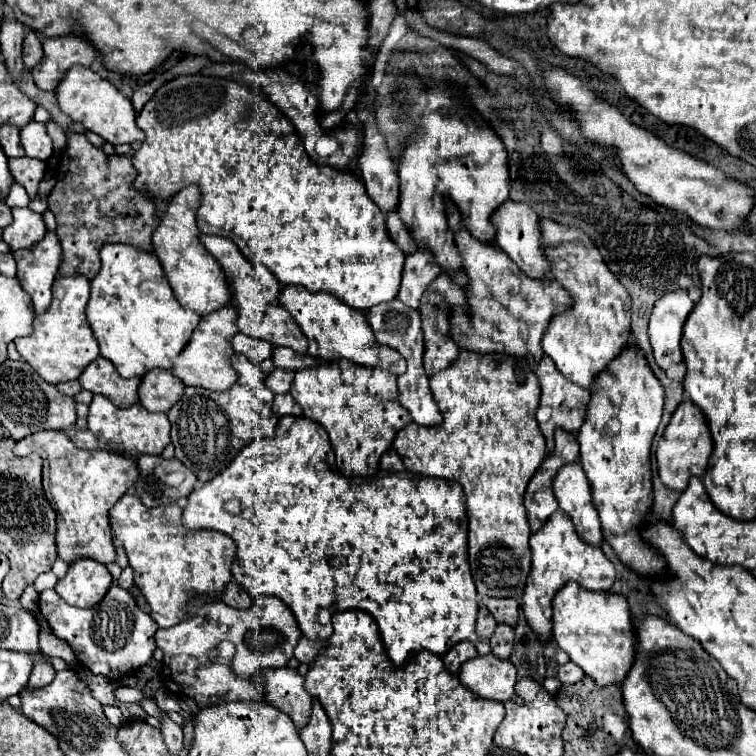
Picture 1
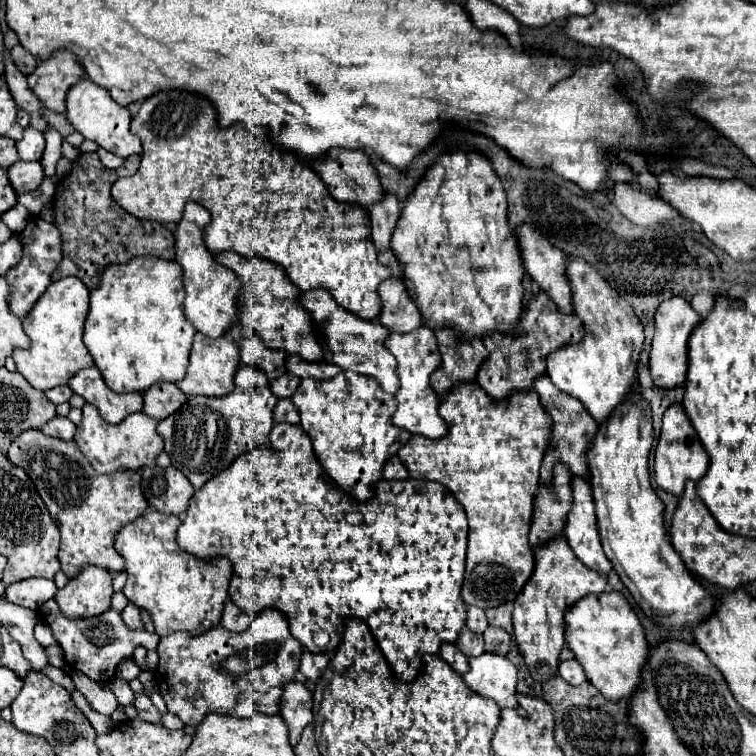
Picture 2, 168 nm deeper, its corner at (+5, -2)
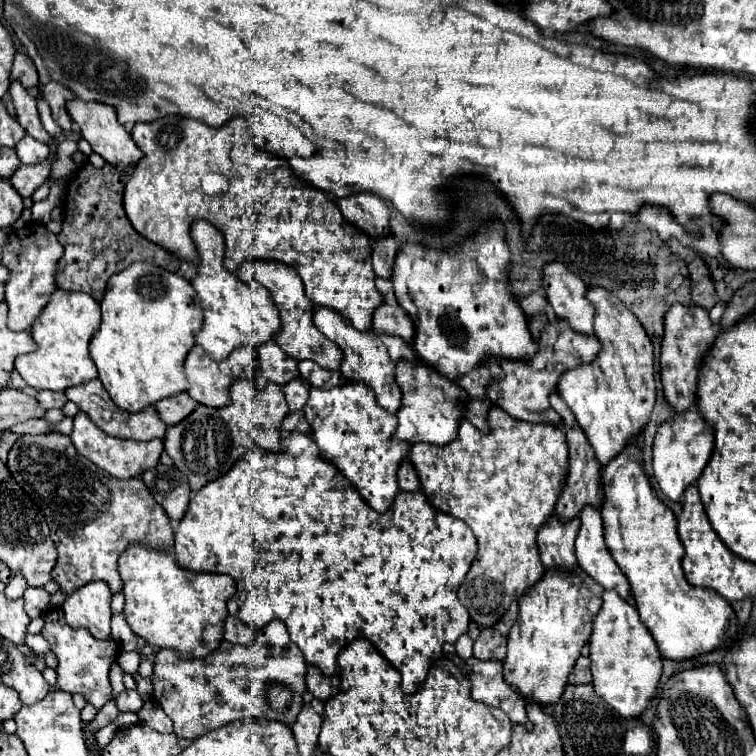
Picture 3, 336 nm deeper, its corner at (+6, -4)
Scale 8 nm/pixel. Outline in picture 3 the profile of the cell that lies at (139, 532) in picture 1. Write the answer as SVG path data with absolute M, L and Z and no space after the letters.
M140 544L130 546L118 560L120 566L120 576L124 582L124 596L126 596L126 606L124 606L124 616L132 632L140 638L144 638L148 644L158 646L158 648L168 648L174 650L180 658L204 658L212 654L220 642L222 642L222 632L224 632L224 620L228 616L226 604L236 592L236 582L230 576L224 574L204 574L204 572L190 572L184 570L176 564L174 556L168 552L158 552L152 548L144 548Z

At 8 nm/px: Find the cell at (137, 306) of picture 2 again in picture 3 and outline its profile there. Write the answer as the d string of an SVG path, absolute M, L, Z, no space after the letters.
M136 262L110 278L100 306L102 324L90 340L90 358L118 408L136 414L162 398L188 390L184 360L196 344L196 328L202 320L200 300L188 280Z

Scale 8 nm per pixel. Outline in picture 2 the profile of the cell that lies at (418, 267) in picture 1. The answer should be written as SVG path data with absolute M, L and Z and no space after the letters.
M389 276L379 286L379 296L383 300L383 308L379 314L379 322L395 332L413 332L423 326L421 310L409 298L409 290L405 290L405 282L401 278Z

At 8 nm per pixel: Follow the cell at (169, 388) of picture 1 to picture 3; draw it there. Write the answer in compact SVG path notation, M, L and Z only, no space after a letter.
M186 392L182 394L176 394L176 396L170 396L170 398L164 398L156 404L156 410L160 414L160 418L172 426L172 424L178 424L180 420L184 420L186 416L190 416L196 408L196 400L192 400Z

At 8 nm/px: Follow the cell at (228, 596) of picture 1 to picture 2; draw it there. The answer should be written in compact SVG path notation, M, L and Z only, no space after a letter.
M227 600L225 602L225 608L223 608L221 624L227 630L231 630L231 632L245 632L249 628L249 624L251 624L251 618L237 604L233 604L231 600Z

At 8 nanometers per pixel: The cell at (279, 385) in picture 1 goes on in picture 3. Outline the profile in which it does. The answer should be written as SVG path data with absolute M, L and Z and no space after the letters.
M296 378L296 380L290 380L288 384L284 384L284 394L288 400L290 412L300 412L300 408L304 408L304 404L308 402L308 388L310 388L310 384L302 378Z

